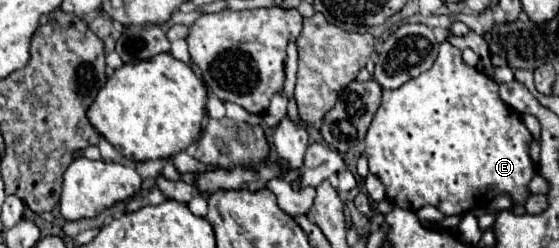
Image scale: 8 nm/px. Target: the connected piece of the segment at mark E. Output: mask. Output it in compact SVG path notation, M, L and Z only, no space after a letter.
M450 42L440 44L434 66L418 78L408 80L398 90L386 90L382 104L366 134L366 158L370 172L386 186L386 198L406 210L416 212L430 204L442 214L464 214L486 208L496 196L508 194L514 204L524 204L530 196L530 180L536 166L528 154L532 134L522 124L520 114L498 98L498 84L476 68L462 62L462 52Z

